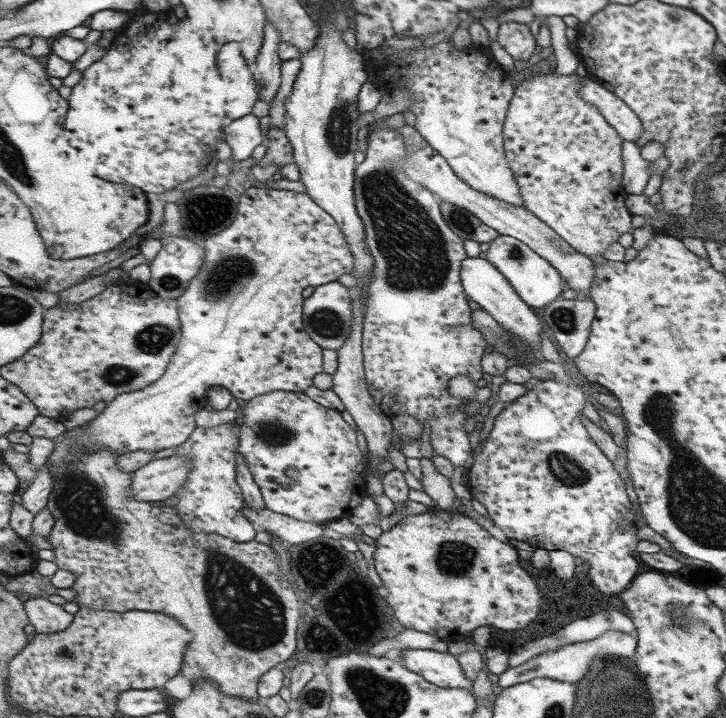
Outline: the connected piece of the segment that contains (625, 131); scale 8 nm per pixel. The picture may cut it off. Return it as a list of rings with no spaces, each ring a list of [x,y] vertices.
[[[587,77],[584,80],[583,98],[592,106],[598,106],[603,117],[615,127],[623,140],[638,140],[643,131],[641,120],[621,98]]]

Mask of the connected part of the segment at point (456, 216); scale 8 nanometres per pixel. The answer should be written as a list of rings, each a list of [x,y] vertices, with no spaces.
[[[444,201],[440,204],[440,208],[442,208],[442,216],[444,216],[444,220],[450,230],[462,240],[490,243],[495,238],[498,238],[499,232],[496,229],[486,226],[469,210]]]

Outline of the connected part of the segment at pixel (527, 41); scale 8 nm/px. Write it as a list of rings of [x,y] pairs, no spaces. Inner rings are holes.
[[[504,22],[500,24],[497,41],[514,60],[528,60],[536,50],[536,40],[528,24]]]

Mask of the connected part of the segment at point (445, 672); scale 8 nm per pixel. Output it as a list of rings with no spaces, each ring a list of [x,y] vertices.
[[[408,649],[402,654],[402,664],[436,686],[471,690],[472,682],[463,673],[456,656],[428,649]]]

